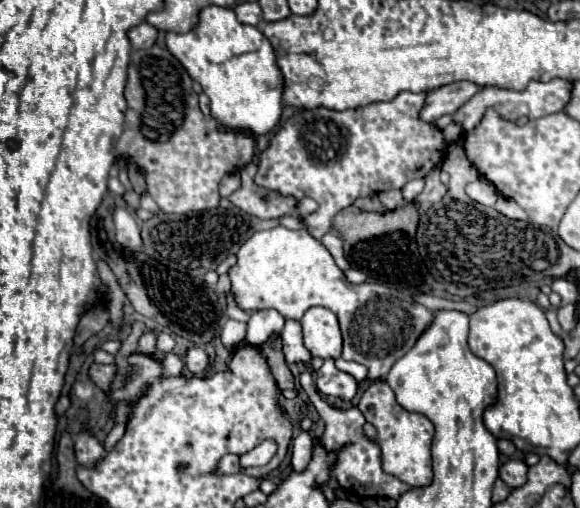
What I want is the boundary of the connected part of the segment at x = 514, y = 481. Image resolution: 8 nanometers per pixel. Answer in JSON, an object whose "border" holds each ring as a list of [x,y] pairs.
{"border":[[[508,459],[506,463],[500,465],[500,479],[510,487],[520,487],[526,483],[526,473],[528,465],[522,459]]]}

